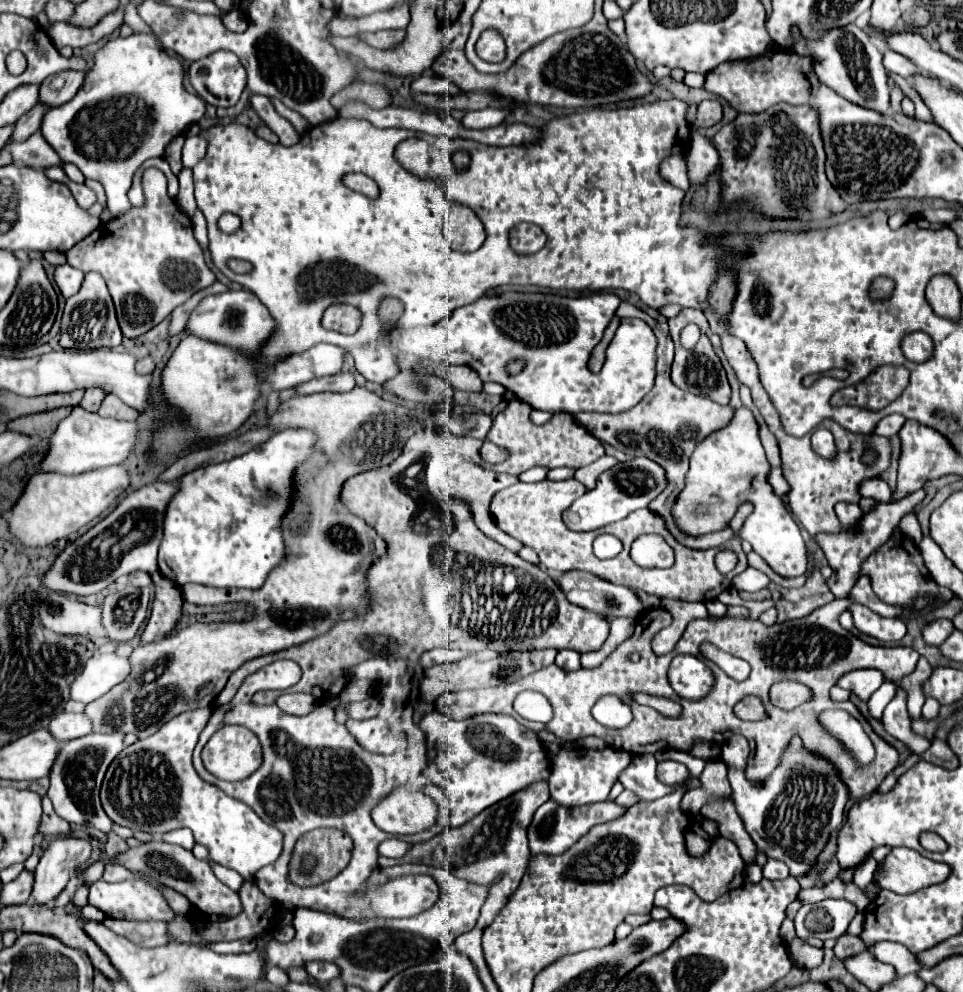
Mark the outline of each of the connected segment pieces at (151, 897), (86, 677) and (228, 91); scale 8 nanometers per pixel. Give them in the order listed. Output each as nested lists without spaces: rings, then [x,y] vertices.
[[[98,880],[96,884],[90,886],[90,896],[88,902],[96,908],[100,908],[106,916],[110,918],[120,918],[120,920],[162,920],[162,922],[172,922],[174,912],[166,904],[164,896],[150,884],[142,880],[124,880],[116,884],[108,884],[104,880]]]
[[[96,652],[84,666],[82,674],[70,686],[72,700],[90,704],[92,700],[104,696],[110,688],[120,684],[130,674],[128,656],[102,654]]]
[[[218,50],[190,64],[188,78],[196,94],[212,106],[230,108],[246,88],[246,72],[238,56]]]

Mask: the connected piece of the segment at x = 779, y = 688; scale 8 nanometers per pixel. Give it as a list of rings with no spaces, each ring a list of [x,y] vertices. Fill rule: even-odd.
[[[778,682],[770,688],[772,704],[776,704],[784,710],[792,710],[794,706],[800,706],[808,698],[810,698],[808,688],[804,688],[798,682]]]

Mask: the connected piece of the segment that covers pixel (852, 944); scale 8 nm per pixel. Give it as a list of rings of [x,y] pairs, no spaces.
[[[852,934],[840,936],[840,938],[836,940],[836,946],[834,946],[834,954],[836,954],[840,960],[844,960],[844,958],[848,958],[848,956],[854,956],[854,954],[858,954],[858,952],[862,952],[862,950],[866,950],[864,942],[862,942],[858,936],[852,936]]]

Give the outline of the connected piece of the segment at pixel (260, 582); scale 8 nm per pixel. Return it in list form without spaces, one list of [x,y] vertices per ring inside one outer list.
[[[304,428],[298,430],[282,430],[274,434],[264,444],[253,448],[250,452],[217,464],[211,464],[198,468],[196,472],[190,472],[188,476],[180,478],[180,490],[178,494],[170,500],[168,510],[166,510],[166,520],[164,520],[164,540],[160,544],[160,554],[158,554],[158,566],[162,576],[168,580],[176,582],[178,586],[184,586],[188,582],[192,584],[204,584],[210,588],[248,588],[248,590],[258,590],[264,586],[264,580],[270,576],[270,572],[282,564],[286,558],[286,548],[284,548],[284,536],[282,536],[282,518],[288,514],[288,508],[292,508],[292,494],[296,492],[296,470],[304,460],[310,460],[312,452],[316,446],[316,434],[308,432]]]

